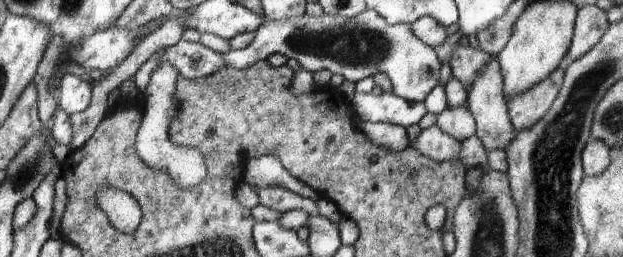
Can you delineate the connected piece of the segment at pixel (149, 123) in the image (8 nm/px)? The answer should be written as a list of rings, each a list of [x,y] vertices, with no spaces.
[[[160,63],[155,66],[148,86],[142,92],[142,96],[144,96],[144,100],[142,100],[143,119],[140,128],[137,130],[135,147],[137,155],[144,164],[166,173],[172,180],[184,181],[187,190],[190,190],[206,178],[207,165],[199,148],[179,145],[171,140],[168,127],[176,112],[177,99],[175,98],[175,92],[178,75],[178,69],[170,63]]]

